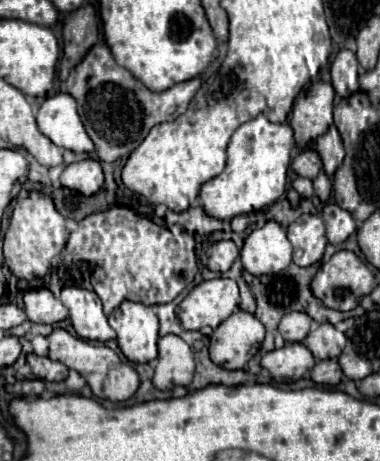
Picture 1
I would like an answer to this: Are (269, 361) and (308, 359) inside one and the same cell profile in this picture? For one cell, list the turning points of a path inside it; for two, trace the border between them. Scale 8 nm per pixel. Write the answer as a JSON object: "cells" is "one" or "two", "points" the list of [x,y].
{"cells":"one","points":[[276,371]]}

